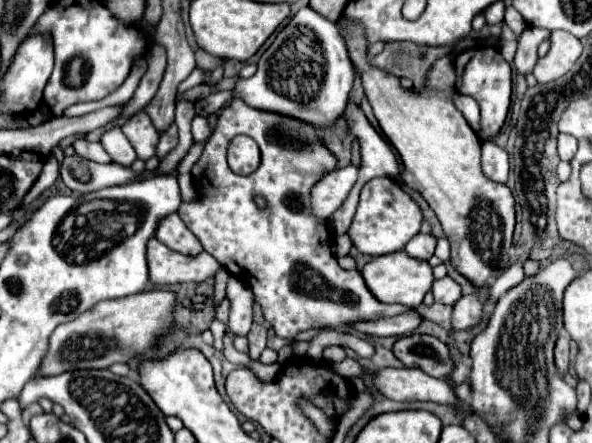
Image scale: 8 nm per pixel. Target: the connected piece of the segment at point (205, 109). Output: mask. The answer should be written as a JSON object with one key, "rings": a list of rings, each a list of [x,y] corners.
{"rings":[[[224,90],[211,94],[207,98],[195,103],[195,113],[203,117],[215,114],[219,109],[227,105],[233,99],[232,90]]]}

